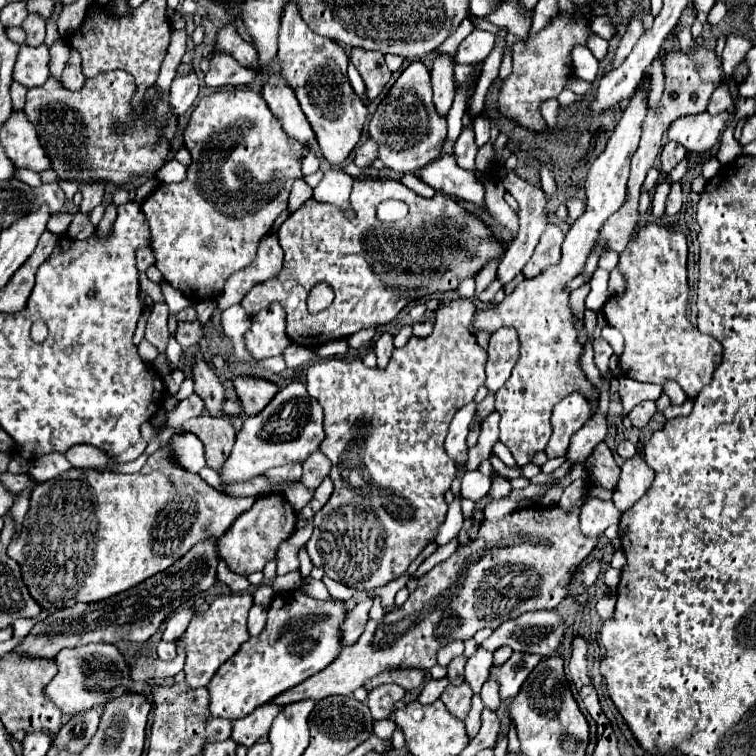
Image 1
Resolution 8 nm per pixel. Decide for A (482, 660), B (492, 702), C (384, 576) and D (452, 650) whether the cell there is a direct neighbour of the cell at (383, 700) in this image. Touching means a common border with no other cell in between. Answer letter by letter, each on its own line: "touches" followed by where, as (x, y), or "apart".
A: apart
B: apart
C: apart
D: apart

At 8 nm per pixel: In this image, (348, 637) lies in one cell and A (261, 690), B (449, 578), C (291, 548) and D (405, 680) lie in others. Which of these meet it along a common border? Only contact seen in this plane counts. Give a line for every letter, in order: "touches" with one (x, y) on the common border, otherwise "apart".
A: touches (341, 628)
B: touches (359, 635)
C: apart
D: apart

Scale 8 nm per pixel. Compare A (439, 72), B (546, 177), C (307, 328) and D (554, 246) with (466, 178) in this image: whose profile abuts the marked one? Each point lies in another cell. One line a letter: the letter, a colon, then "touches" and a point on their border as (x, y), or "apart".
A: apart
B: apart
C: touches (445, 194)
D: apart

